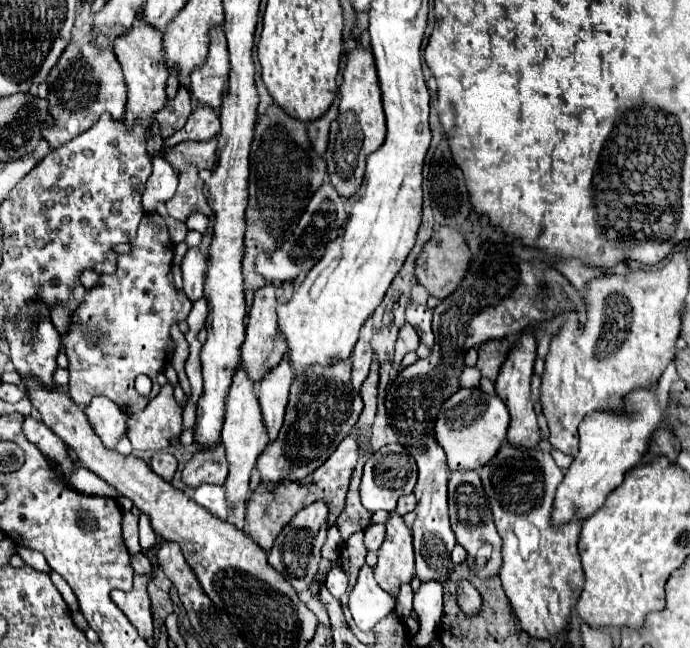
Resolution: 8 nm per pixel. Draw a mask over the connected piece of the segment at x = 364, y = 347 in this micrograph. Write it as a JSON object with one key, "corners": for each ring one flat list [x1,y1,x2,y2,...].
{"corners":[[358,341,352,351,350,361,352,361,352,389,358,393,370,371,370,363,372,363,370,345,366,341]]}

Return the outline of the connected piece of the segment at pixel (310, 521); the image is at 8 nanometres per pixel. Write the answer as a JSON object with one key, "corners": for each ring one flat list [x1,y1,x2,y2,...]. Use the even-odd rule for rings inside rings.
{"corners":[[316,501,300,509,292,517,292,521,286,523,284,531,276,537,274,547,268,553,268,563,278,573,282,573,298,593,304,591,318,573,318,565,322,559,320,551,322,551,322,545,326,543,326,533,328,533,328,505,324,501]]}

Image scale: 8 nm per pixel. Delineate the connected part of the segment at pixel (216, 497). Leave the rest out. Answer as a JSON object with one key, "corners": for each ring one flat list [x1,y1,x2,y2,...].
{"corners":[[202,483,200,487,194,489,192,499,194,499,198,505,206,507,210,513,218,515,220,519,226,519,228,511,224,509,224,487]]}

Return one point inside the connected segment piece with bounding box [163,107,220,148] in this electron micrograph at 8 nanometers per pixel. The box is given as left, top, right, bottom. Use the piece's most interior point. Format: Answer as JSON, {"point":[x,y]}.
{"point":[203,124]}

